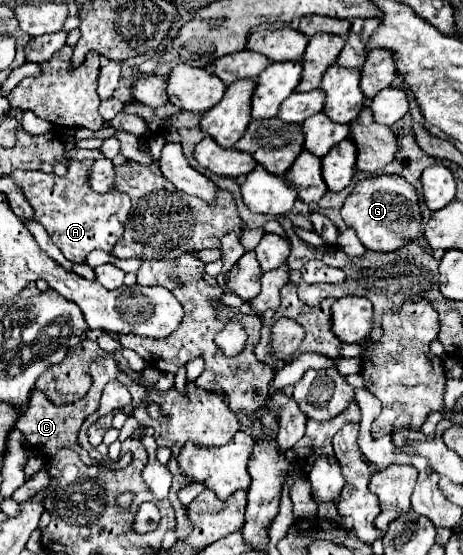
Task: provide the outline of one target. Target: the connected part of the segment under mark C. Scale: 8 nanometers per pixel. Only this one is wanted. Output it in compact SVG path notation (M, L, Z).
M99 358L99 360L93 360L93 362L91 362L91 368L89 368L91 378L93 378L93 384L91 384L87 396L83 396L83 400L77 400L75 404L69 404L69 406L63 406L63 408L53 406L53 404L47 400L47 396L45 396L43 392L33 390L33 392L31 392L31 400L29 400L29 402L31 402L31 408L17 420L17 428L25 432L25 438L27 438L29 446L33 446L39 454L45 454L45 458L51 458L51 456L55 456L55 452L57 452L59 448L69 446L69 448L77 450L77 452L83 456L83 460L87 460L87 464L91 464L89 454L87 454L87 452L81 448L81 444L77 442L79 428L81 428L81 424L85 422L85 418L87 418L89 414L93 414L93 412L99 408L101 390L103 390L103 386L105 386L107 382L113 380L115 370L117 370L115 358Z

